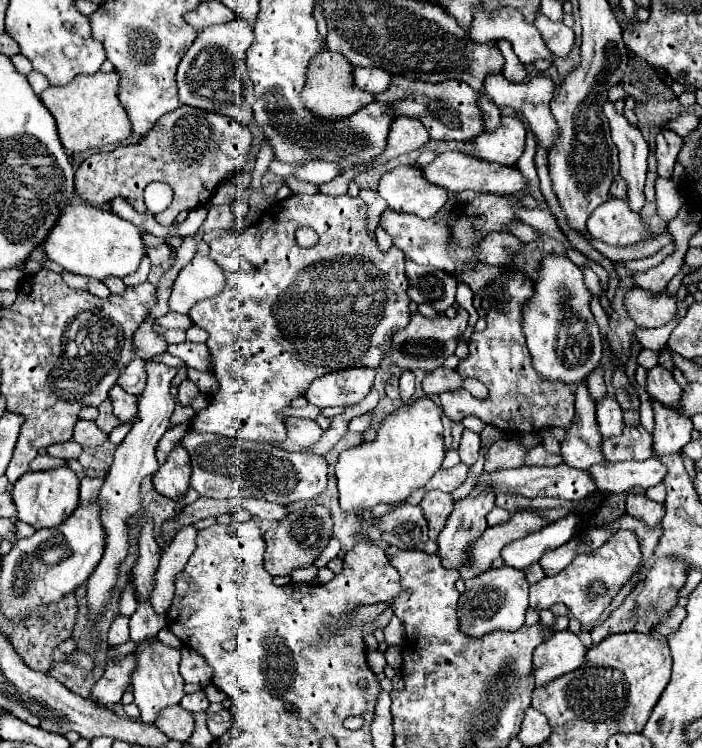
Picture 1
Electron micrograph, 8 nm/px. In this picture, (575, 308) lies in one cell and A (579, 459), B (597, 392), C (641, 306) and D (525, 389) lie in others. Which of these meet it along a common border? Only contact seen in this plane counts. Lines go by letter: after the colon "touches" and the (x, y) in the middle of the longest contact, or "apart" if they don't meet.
A: touches (580, 380)
B: touches (592, 371)
C: apart
D: touches (528, 348)

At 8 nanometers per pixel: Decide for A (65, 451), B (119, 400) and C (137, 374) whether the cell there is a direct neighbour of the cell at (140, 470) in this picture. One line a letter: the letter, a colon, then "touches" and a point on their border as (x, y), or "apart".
A: apart
B: touches (137, 407)
C: touches (146, 378)

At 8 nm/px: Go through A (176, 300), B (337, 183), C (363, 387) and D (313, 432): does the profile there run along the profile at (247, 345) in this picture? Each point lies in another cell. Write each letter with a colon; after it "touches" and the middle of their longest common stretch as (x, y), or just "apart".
A: touches (219, 291)
B: touches (331, 195)
C: touches (336, 370)
D: touches (285, 431)

